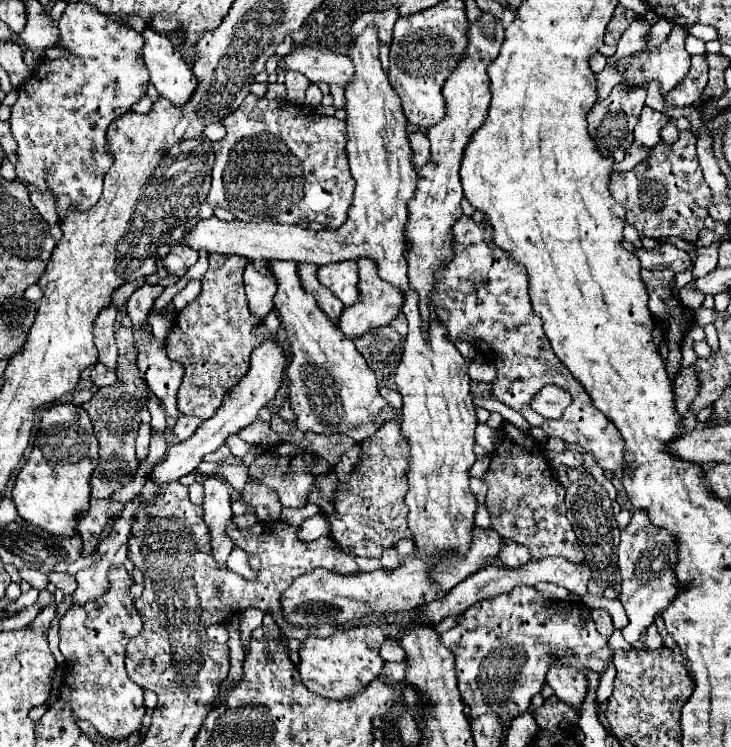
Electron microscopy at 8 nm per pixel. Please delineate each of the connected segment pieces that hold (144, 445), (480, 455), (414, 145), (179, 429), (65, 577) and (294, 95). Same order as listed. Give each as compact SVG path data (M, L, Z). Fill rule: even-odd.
M141 422L139 425L139 433L136 439L136 455L141 461L144 460L148 455L150 439L150 424Z
M475 444L476 461L470 469L472 477L483 477L490 464L490 455L479 444Z
M415 131L409 135L409 143L411 143L411 149L415 153L415 165L423 167L429 159L429 139L423 133Z
M181 415L177 421L175 421L175 427L173 427L173 435L177 437L177 441L187 441L199 427L199 419L195 417L185 417Z
M51 573L49 581L59 587L63 593L73 593L75 589L75 577L71 577L69 573Z
M285 71L285 87L287 101L293 105L301 105L305 101L305 89L309 87L309 79L299 71Z

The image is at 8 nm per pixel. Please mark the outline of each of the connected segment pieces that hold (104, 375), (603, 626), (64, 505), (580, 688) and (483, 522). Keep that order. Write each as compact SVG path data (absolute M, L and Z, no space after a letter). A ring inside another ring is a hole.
M97 363L93 369L91 369L91 381L101 387L101 385L113 385L117 381L117 375L113 373L113 369L109 367L103 367L103 363Z
M593 609L591 611L591 617L595 621L595 627L597 631L603 635L603 637L611 637L613 633L613 621L611 621L611 615L605 611L605 609Z
M73 403L53 405L43 413L35 447L19 471L13 487L13 503L19 515L53 535L73 537L77 517L89 511L91 473L99 463L99 443L87 411Z
M553 659L549 665L549 671L547 671L547 683L553 687L555 695L561 701L579 709L579 705L587 693L587 681L585 681L583 671L571 667L559 659Z
M482 504L478 506L475 512L475 526L488 528L491 525L490 515L487 506Z

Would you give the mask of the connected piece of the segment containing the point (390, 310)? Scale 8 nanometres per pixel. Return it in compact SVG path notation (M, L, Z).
M361 257L357 259L359 265L359 291L361 291L361 299L359 303L345 307L343 315L339 317L339 327L347 337L355 337L355 335L363 335L365 331L379 327L379 325L389 325L391 319L401 311L403 307L403 291L385 283L377 273L377 265L373 259L369 257Z

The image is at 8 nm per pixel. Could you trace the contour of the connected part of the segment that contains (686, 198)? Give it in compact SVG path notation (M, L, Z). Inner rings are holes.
M691 129L681 131L679 139L671 145L665 141L657 143L649 151L647 159L643 159L635 169L631 169L627 173L613 173L611 181L609 181L609 191L611 191L613 199L625 207L627 223L633 225L639 235L653 237L653 239L679 237L679 239L685 239L689 243L695 243L699 233L705 229L705 219L709 217L709 205L713 201L711 187L707 187L707 183L703 181L699 157L695 151L695 135Z

